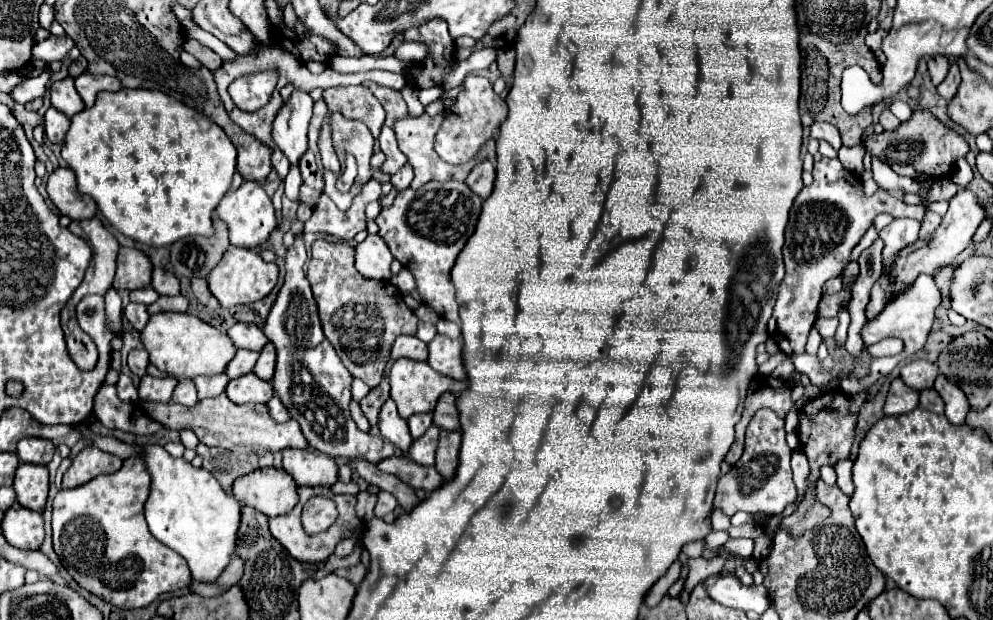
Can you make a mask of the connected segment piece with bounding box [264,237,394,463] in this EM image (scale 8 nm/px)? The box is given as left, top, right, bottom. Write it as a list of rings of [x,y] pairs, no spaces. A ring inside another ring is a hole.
[[[296,237],[294,247],[288,249],[286,255],[286,277],[280,293],[270,309],[270,315],[264,323],[264,335],[270,343],[276,345],[278,361],[276,373],[272,379],[274,393],[282,399],[292,419],[296,419],[302,427],[302,433],[312,449],[322,451],[330,457],[362,457],[370,463],[380,463],[386,457],[394,455],[394,447],[382,437],[374,437],[372,433],[364,433],[356,427],[350,417],[350,371],[344,369],[342,361],[338,361],[334,347],[326,341],[322,333],[322,325],[316,311],[316,301],[310,291],[310,283],[304,277],[304,261],[306,249],[300,237]]]

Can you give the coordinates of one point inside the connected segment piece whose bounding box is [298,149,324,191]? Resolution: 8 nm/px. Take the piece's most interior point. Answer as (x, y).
(310, 174)

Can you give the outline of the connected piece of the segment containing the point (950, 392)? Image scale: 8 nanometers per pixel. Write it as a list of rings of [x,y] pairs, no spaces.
[[[938,375],[934,381],[934,389],[940,393],[940,397],[946,403],[946,417],[954,425],[962,425],[966,419],[966,413],[970,411],[968,399],[962,389],[958,389],[954,383],[946,381],[946,377]]]

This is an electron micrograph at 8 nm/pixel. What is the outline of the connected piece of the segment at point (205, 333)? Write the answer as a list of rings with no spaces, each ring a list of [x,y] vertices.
[[[190,313],[152,315],[142,331],[142,343],[150,355],[150,363],[154,363],[168,375],[174,375],[176,379],[194,379],[198,375],[224,373],[226,365],[236,355],[236,347],[226,333]]]

